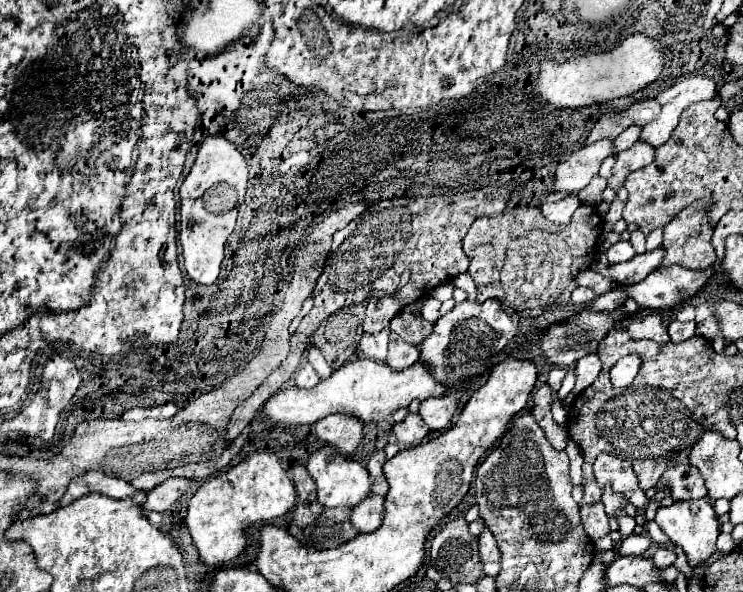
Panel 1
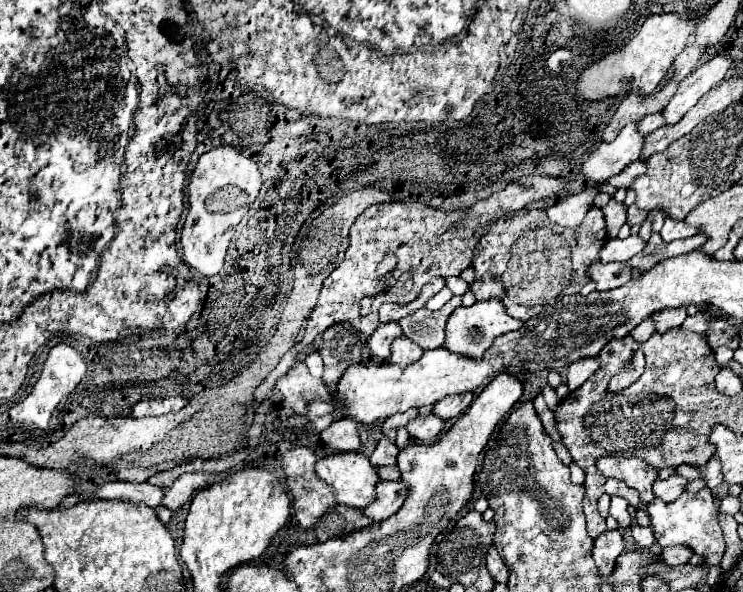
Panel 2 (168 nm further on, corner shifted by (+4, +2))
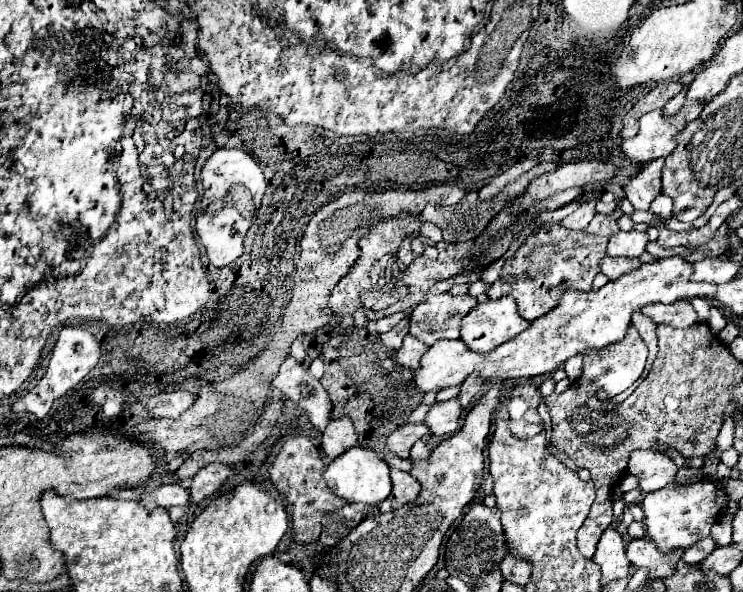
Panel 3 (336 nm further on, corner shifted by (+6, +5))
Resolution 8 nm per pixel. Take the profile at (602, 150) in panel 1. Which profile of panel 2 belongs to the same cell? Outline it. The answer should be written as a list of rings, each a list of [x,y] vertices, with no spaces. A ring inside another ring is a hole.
[[[636,123],[626,125],[614,141],[602,141],[600,147],[582,161],[580,173],[590,183],[606,181],[610,175],[620,173],[628,163],[638,161],[644,139],[646,137],[636,133]]]

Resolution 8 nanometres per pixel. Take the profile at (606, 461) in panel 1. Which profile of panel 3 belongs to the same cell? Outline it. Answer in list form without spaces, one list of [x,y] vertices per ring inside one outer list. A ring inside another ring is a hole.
[[[636,450],[630,456],[628,472],[640,480],[642,492],[656,492],[658,488],[674,482],[678,466],[662,452]]]

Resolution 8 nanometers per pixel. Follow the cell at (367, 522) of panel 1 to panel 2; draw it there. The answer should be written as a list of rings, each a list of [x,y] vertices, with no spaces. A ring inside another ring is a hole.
[[[380,481],[376,491],[378,491],[378,499],[374,499],[370,507],[362,509],[362,513],[374,523],[394,515],[406,499],[406,487],[400,481]]]

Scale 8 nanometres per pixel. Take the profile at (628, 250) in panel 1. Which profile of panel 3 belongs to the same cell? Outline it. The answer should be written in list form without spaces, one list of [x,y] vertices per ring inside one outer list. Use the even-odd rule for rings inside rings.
[[[630,230],[630,232],[618,232],[608,242],[608,254],[610,256],[628,256],[638,258],[648,244],[648,234]]]

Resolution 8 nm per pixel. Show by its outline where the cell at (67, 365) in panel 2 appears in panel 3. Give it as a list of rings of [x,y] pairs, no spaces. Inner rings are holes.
[[[64,328],[60,332],[60,338],[58,338],[56,346],[54,346],[54,354],[50,358],[48,370],[46,370],[44,378],[26,396],[18,398],[16,410],[20,410],[20,414],[28,412],[28,414],[34,414],[36,418],[44,418],[48,414],[52,402],[56,398],[60,398],[62,394],[66,394],[68,390],[72,390],[98,364],[100,354],[102,354],[100,342],[98,342],[98,338],[90,330],[84,330],[84,328]]]

